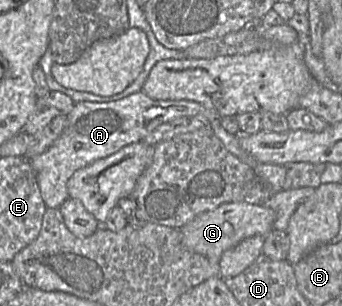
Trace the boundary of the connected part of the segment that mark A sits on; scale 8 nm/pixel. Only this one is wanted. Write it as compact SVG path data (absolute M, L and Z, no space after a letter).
M142 91L111 102L77 102L67 116L66 125L56 141L44 153L29 159L46 207L59 208L69 198L67 182L75 171L143 140L160 124L179 117L203 118L230 153L252 168L259 164L241 147L237 134L228 133L222 128L221 117L217 112L197 102L153 100Z

